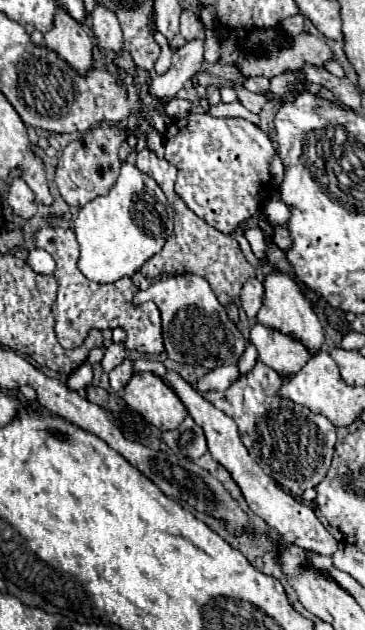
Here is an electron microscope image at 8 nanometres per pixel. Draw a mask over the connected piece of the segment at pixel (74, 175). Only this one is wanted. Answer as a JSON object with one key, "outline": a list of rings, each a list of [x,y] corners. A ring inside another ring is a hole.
{"outline":[[[116,125],[94,127],[64,147],[56,165],[54,181],[58,185],[62,199],[70,207],[82,207],[94,197],[100,197],[102,193],[110,191],[110,185],[114,185],[120,173],[122,161],[118,157],[118,149],[126,141],[126,137],[128,137],[128,129],[120,129]],[[84,139],[86,139],[86,145],[84,145]]]}

